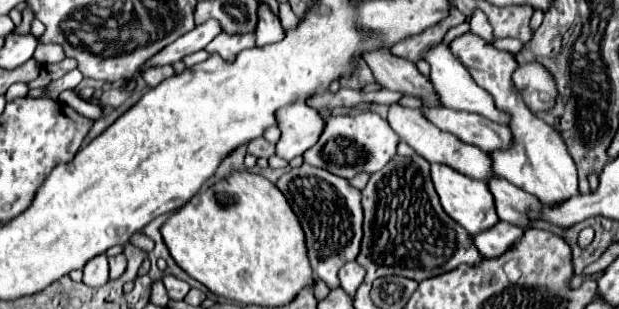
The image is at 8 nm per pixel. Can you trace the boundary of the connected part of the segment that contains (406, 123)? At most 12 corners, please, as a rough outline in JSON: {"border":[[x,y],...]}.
{"border":[[389,107],[393,131],[429,163],[489,183],[493,159],[435,127],[423,109]]}

